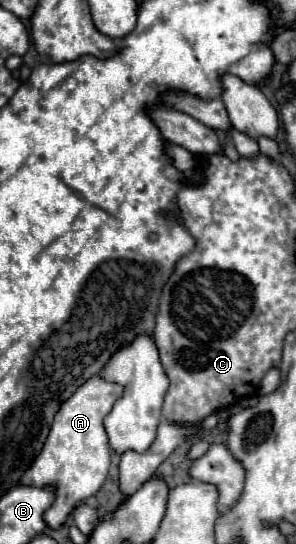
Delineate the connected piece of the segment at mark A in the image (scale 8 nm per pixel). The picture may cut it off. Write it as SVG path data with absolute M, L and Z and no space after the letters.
M100 376L90 378L90 382L82 384L70 400L66 400L50 428L46 446L22 476L22 484L50 488L56 486L56 502L44 514L44 520L50 528L58 528L64 524L66 516L86 498L94 496L104 484L110 468L110 448L108 438L104 434L102 420L112 410L114 402L122 396L124 388L120 384L108 382Z

